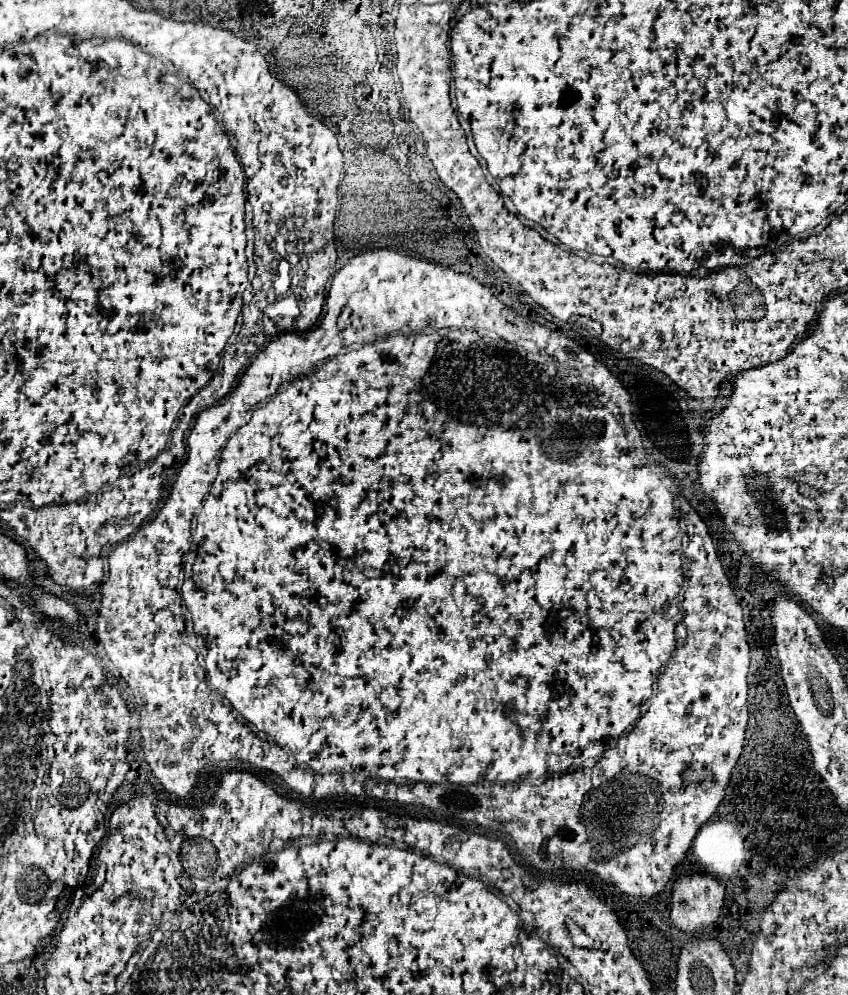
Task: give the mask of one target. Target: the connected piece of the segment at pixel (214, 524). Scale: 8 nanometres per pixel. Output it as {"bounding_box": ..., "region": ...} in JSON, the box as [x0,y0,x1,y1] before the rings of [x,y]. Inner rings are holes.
{"bounding_box":[96,248,750,896],"region":[[[374,248],[374,250],[360,250],[360,254],[356,254],[356,256],[352,256],[352,258],[348,258],[348,262],[346,262],[346,264],[344,264],[344,266],[342,266],[342,268],[340,268],[340,270],[338,270],[338,272],[336,272],[336,276],[334,276],[334,278],[332,278],[332,290],[330,290],[330,292],[328,292],[328,310],[326,310],[326,316],[324,316],[324,318],[322,318],[322,322],[320,322],[320,324],[318,324],[318,326],[314,326],[314,328],[310,328],[310,330],[306,330],[306,332],[308,332],[308,333],[306,333],[306,332],[286,332],[286,334],[282,334],[282,336],[278,336],[278,338],[276,338],[276,342],[274,342],[274,340],[272,340],[272,342],[270,342],[270,344],[268,344],[268,346],[270,346],[270,348],[268,348],[268,350],[262,350],[262,351],[261,351],[261,352],[260,352],[260,353],[259,353],[259,354],[258,354],[258,355],[257,355],[257,356],[256,356],[256,358],[254,358],[254,360],[253,360],[253,362],[252,362],[252,364],[251,364],[251,365],[250,365],[250,366],[249,366],[249,367],[248,367],[248,368],[247,368],[247,369],[246,369],[246,370],[245,370],[245,373],[244,373],[244,375],[243,375],[243,376],[240,376],[240,380],[239,380],[239,382],[238,382],[238,386],[236,386],[236,390],[234,390],[234,392],[232,392],[232,394],[230,394],[230,396],[226,396],[226,400],[224,400],[224,402],[220,402],[220,404],[216,404],[216,406],[210,406],[210,408],[206,408],[206,410],[202,410],[202,412],[200,412],[200,414],[198,414],[198,418],[196,418],[196,424],[194,424],[194,428],[192,428],[192,432],[190,432],[190,436],[188,436],[188,456],[187,456],[187,458],[188,458],[188,460],[186,460],[186,462],[184,462],[184,466],[182,466],[182,464],[180,464],[180,466],[178,466],[178,474],[176,474],[176,476],[172,476],[172,478],[168,478],[168,480],[170,480],[170,482],[168,482],[168,486],[166,486],[166,482],[164,482],[164,492],[170,492],[170,494],[169,494],[169,493],[167,493],[167,494],[166,494],[166,495],[167,495],[167,497],[164,497],[164,498],[160,498],[160,500],[158,500],[158,504],[157,504],[157,506],[156,506],[156,508],[155,508],[155,509],[154,509],[154,510],[153,510],[153,511],[152,511],[152,512],[151,512],[151,513],[150,513],[150,515],[149,515],[149,516],[148,516],[148,518],[146,518],[146,520],[144,520],[144,522],[143,522],[143,523],[142,523],[142,524],[141,524],[141,525],[140,525],[140,527],[141,527],[141,526],[143,526],[143,525],[144,525],[144,524],[146,524],[146,523],[148,523],[148,524],[146,524],[146,526],[144,526],[144,528],[140,528],[140,530],[138,530],[138,528],[137,528],[137,529],[136,529],[136,530],[134,530],[134,532],[132,532],[132,534],[130,534],[130,535],[132,535],[132,538],[128,538],[128,540],[123,540],[123,541],[122,541],[122,542],[120,542],[120,543],[122,543],[122,544],[117,544],[117,545],[116,545],[116,546],[114,546],[114,547],[112,547],[112,550],[109,550],[109,551],[112,551],[112,554],[110,554],[110,558],[108,558],[108,564],[110,564],[110,570],[108,570],[108,574],[110,574],[110,576],[108,576],[108,582],[106,582],[106,584],[102,584],[102,606],[100,606],[100,616],[98,616],[98,619],[97,619],[97,620],[98,620],[98,622],[97,622],[97,629],[96,629],[96,634],[97,634],[97,638],[100,638],[100,644],[101,644],[101,645],[102,645],[102,647],[103,647],[103,648],[104,648],[104,650],[105,650],[105,651],[106,651],[106,653],[107,653],[107,654],[108,654],[108,656],[112,656],[112,660],[114,660],[114,662],[116,662],[116,664],[118,664],[118,670],[120,670],[120,672],[122,672],[122,676],[124,676],[124,678],[126,678],[126,682],[128,682],[128,686],[130,686],[130,690],[131,690],[131,692],[132,692],[132,694],[133,694],[133,695],[134,695],[134,698],[136,698],[136,702],[138,702],[138,704],[136,704],[136,706],[138,706],[138,712],[140,712],[140,734],[142,734],[142,749],[141,749],[141,748],[140,748],[140,747],[139,747],[139,746],[138,746],[138,748],[137,748],[137,749],[134,749],[134,748],[133,748],[133,746],[132,746],[132,741],[127,741],[127,743],[129,743],[129,747],[127,747],[127,746],[125,746],[125,747],[126,747],[126,750],[127,750],[127,752],[128,752],[128,753],[136,753],[136,752],[137,752],[137,753],[142,753],[142,751],[141,751],[141,750],[144,750],[144,760],[146,760],[146,762],[148,762],[148,766],[150,766],[150,770],[152,770],[152,774],[154,774],[154,776],[156,776],[156,778],[158,778],[158,780],[160,780],[160,784],[162,784],[162,786],[164,786],[164,790],[166,790],[166,792],[172,792],[172,794],[176,794],[176,796],[180,796],[180,798],[188,798],[188,796],[192,796],[192,794],[194,794],[194,792],[196,792],[196,786],[194,786],[194,780],[196,780],[196,776],[198,776],[198,772],[200,772],[200,770],[202,770],[202,768],[206,768],[206,766],[210,766],[210,764],[212,764],[212,762],[225,762],[225,764],[223,764],[223,765],[225,765],[225,766],[224,766],[224,768],[226,768],[226,764],[228,764],[228,763],[229,763],[229,762],[228,762],[228,760],[230,760],[230,728],[242,728],[242,730],[244,730],[244,728],[246,728],[246,726],[244,726],[244,724],[242,724],[242,718],[240,718],[240,716],[238,716],[238,712],[240,712],[240,714],[242,714],[242,716],[244,716],[244,718],[246,718],[246,720],[248,720],[248,722],[250,722],[250,724],[254,724],[254,726],[256,726],[256,728],[258,728],[258,730],[260,730],[260,732],[264,732],[264,734],[266,734],[266,738],[268,738],[268,740],[270,740],[270,742],[274,742],[274,744],[278,744],[278,746],[280,746],[280,748],[288,748],[288,750],[290,750],[290,752],[292,752],[292,754],[294,754],[294,756],[296,756],[296,760],[298,760],[298,762],[302,762],[302,764],[304,764],[304,766],[308,766],[308,768],[312,768],[312,770],[316,770],[316,772],[322,772],[322,774],[352,774],[352,776],[354,776],[354,778],[356,778],[356,776],[360,776],[360,778],[378,778],[378,780],[383,780],[383,779],[384,779],[384,780],[396,780],[396,778],[406,778],[406,780],[416,780],[416,784],[412,784],[412,788],[410,788],[410,786],[406,786],[406,784],[402,784],[402,790],[400,790],[400,786],[398,786],[398,788],[396,788],[396,792],[394,792],[394,800],[398,800],[398,798],[400,798],[400,802],[412,802],[412,804],[424,804],[424,806],[428,806],[428,808],[432,808],[432,810],[442,810],[442,812],[446,812],[446,814],[448,814],[448,816],[452,816],[452,818],[458,818],[458,820],[466,820],[466,822],[474,822],[474,824],[480,824],[480,826],[484,826],[484,828],[488,828],[488,830],[492,830],[492,832],[498,832],[498,830],[500,830],[500,832],[504,832],[504,834],[510,834],[510,836],[512,836],[512,838],[514,838],[514,842],[516,842],[516,846],[518,846],[518,850],[520,850],[520,852],[524,852],[524,856],[526,856],[526,860],[530,860],[530,862],[532,862],[532,864],[534,864],[534,866],[536,866],[536,868],[554,868],[554,866],[564,866],[564,868],[576,868],[576,870],[586,870],[586,862],[594,862],[594,864],[592,864],[592,872],[596,872],[596,874],[598,874],[598,876],[602,876],[602,879],[605,879],[605,880],[607,880],[607,881],[608,881],[608,882],[614,882],[614,884],[616,884],[616,886],[618,886],[618,888],[620,888],[620,890],[622,890],[622,892],[628,892],[628,894],[640,894],[640,896],[654,896],[654,894],[658,894],[658,892],[662,892],[662,890],[664,890],[664,888],[666,888],[666,886],[668,886],[668,884],[670,884],[670,882],[672,882],[672,878],[674,878],[674,868],[676,868],[676,864],[680,864],[680,862],[682,862],[682,860],[684,860],[684,856],[686,856],[686,852],[688,852],[688,848],[690,848],[690,844],[692,844],[692,840],[694,840],[694,836],[696,836],[696,834],[698,834],[698,830],[700,830],[700,826],[704,826],[704,824],[706,824],[706,822],[708,822],[708,818],[710,818],[710,816],[712,816],[712,814],[714,814],[714,812],[716,812],[716,808],[718,808],[718,804],[720,804],[720,802],[722,802],[722,798],[724,798],[724,790],[726,790],[726,784],[728,784],[728,782],[730,782],[730,772],[732,772],[732,768],[734,768],[734,766],[736,766],[736,762],[738,762],[738,756],[740,756],[740,752],[742,752],[742,744],[744,744],[744,732],[746,732],[746,722],[748,722],[748,712],[746,712],[746,694],[748,694],[748,684],[746,684],[746,676],[748,676],[748,664],[750,664],[750,656],[748,656],[748,652],[750,652],[750,646],[748,646],[748,638],[746,638],[746,628],[744,628],[744,620],[742,620],[742,608],[740,608],[740,604],[738,604],[738,598],[736,598],[736,596],[734,596],[734,592],[732,592],[732,588],[730,588],[730,581],[729,581],[729,578],[728,578],[728,576],[726,576],[726,574],[725,574],[725,572],[724,572],[724,568],[723,568],[723,566],[722,566],[722,564],[721,564],[721,562],[720,562],[720,560],[718,560],[718,554],[716,554],[716,548],[714,548],[714,542],[712,542],[712,536],[710,536],[710,532],[708,532],[708,526],[706,526],[706,524],[704,524],[704,520],[702,520],[702,518],[700,518],[700,516],[698,516],[698,512],[696,512],[696,510],[694,510],[694,508],[692,508],[692,506],[690,506],[690,504],[688,504],[688,502],[684,502],[684,506],[688,506],[688,522],[680,522],[680,524],[678,524],[678,514],[676,514],[676,508],[674,508],[674,500],[672,500],[672,491],[671,491],[671,490],[672,490],[672,489],[671,489],[671,487],[670,487],[670,485],[669,485],[669,484],[670,484],[670,482],[668,482],[668,481],[667,481],[667,480],[664,480],[664,479],[667,479],[667,478],[666,478],[666,472],[665,472],[665,470],[664,470],[664,469],[663,469],[663,468],[662,468],[662,467],[661,467],[661,466],[659,466],[659,465],[657,465],[657,464],[646,464],[646,458],[645,458],[645,448],[644,448],[644,445],[643,445],[643,442],[642,442],[642,435],[641,435],[641,434],[640,434],[640,430],[638,430],[638,426],[636,426],[636,423],[635,423],[635,421],[634,421],[634,420],[633,420],[633,416],[634,416],[634,413],[633,413],[633,410],[632,410],[632,398],[630,398],[630,392],[628,392],[628,390],[626,390],[626,388],[624,388],[624,384],[622,384],[622,382],[620,382],[620,380],[618,380],[618,378],[616,378],[616,376],[612,376],[612,374],[610,374],[610,370],[608,370],[608,368],[606,368],[606,366],[604,366],[604,364],[602,364],[602,362],[598,362],[598,360],[596,360],[596,358],[594,358],[594,356],[592,356],[592,354],[590,354],[590,352],[588,352],[588,350],[586,350],[586,348],[584,348],[584,346],[582,346],[582,344],[580,344],[580,342],[576,342],[576,340],[574,340],[574,338],[568,338],[568,336],[564,336],[564,334],[566,334],[566,332],[564,332],[564,330],[532,330],[532,326],[530,326],[530,324],[528,324],[528,320],[520,320],[520,322],[514,322],[514,324],[512,324],[512,326],[510,326],[510,330],[516,330],[516,336],[514,336],[514,338],[502,338],[502,342],[500,342],[500,338],[496,338],[496,296],[494,296],[494,294],[492,294],[492,292],[490,292],[490,288],[486,288],[486,286],[482,286],[482,284],[480,284],[480,282],[478,282],[478,280],[474,280],[474,278],[470,278],[470,276],[466,276],[466,274],[460,274],[460,272],[452,272],[452,268],[446,268],[446,266],[440,266],[440,264],[434,264],[434,262],[428,262],[428,260],[422,260],[422,258],[412,258],[412,256],[406,256],[406,254],[400,254],[400,252],[394,252],[394,250],[380,250],[380,248]],[[586,446],[596,446],[596,450],[598,450],[598,451],[586,451]],[[201,507],[202,507],[202,510],[200,510],[200,514],[198,514],[198,518],[196,518],[196,530],[194,530],[194,534],[192,534],[192,530],[193,530],[193,518],[194,518],[194,517],[195,517],[195,514],[196,514],[196,513],[197,513],[197,510],[198,510],[198,508],[201,508]],[[680,526],[684,526],[684,534],[688,534],[688,546],[684,546],[684,572],[682,572],[682,530],[680,530]],[[191,548],[192,548],[192,556],[190,556],[190,558],[188,558],[188,560],[186,560],[186,564],[184,564],[184,584],[182,584],[182,588],[180,588],[180,594],[182,594],[182,598],[184,598],[184,602],[186,602],[186,608],[188,608],[188,612],[190,612],[190,614],[192,614],[192,626],[194,626],[194,634],[196,634],[196,636],[198,636],[198,632],[202,632],[202,634],[200,634],[200,636],[198,636],[198,638],[200,638],[200,642],[202,642],[202,644],[198,644],[198,652],[200,652],[200,654],[202,654],[202,658],[204,658],[204,670],[206,670],[206,672],[204,672],[204,670],[202,670],[202,668],[200,668],[200,666],[198,666],[198,662],[196,662],[196,652],[194,652],[194,650],[192,650],[192,648],[190,648],[190,646],[188,646],[188,644],[184,644],[184,636],[182,636],[182,634],[184,634],[184,630],[186,630],[186,624],[184,624],[184,614],[182,614],[182,598],[180,598],[180,594],[178,594],[178,590],[176,590],[176,584],[178,584],[178,578],[180,578],[180,570],[182,570],[182,569],[183,569],[183,563],[182,563],[182,558],[183,558],[183,556],[184,556],[184,554],[185,554],[185,553],[186,553],[186,552],[189,552],[189,551],[190,551],[190,549],[191,549]],[[684,574],[688,574],[688,588],[687,588],[687,590],[686,590],[686,594],[684,594],[684,602],[682,602],[682,610],[684,610],[684,618],[682,618],[682,624],[684,624],[684,626],[686,626],[686,630],[685,630],[685,629],[684,629],[684,626],[683,626],[683,625],[680,625],[680,626],[678,626],[678,636],[680,636],[680,635],[682,635],[682,637],[683,637],[683,638],[684,638],[684,637],[685,637],[685,636],[686,636],[686,638],[684,638],[684,640],[678,640],[678,646],[676,646],[676,643],[677,643],[677,642],[676,642],[676,632],[674,632],[674,628],[676,628],[676,624],[678,624],[678,620],[676,620],[676,614],[678,614],[678,612],[680,612],[680,610],[678,610],[678,592],[680,592],[680,590],[682,590],[682,586],[684,586]]]}

